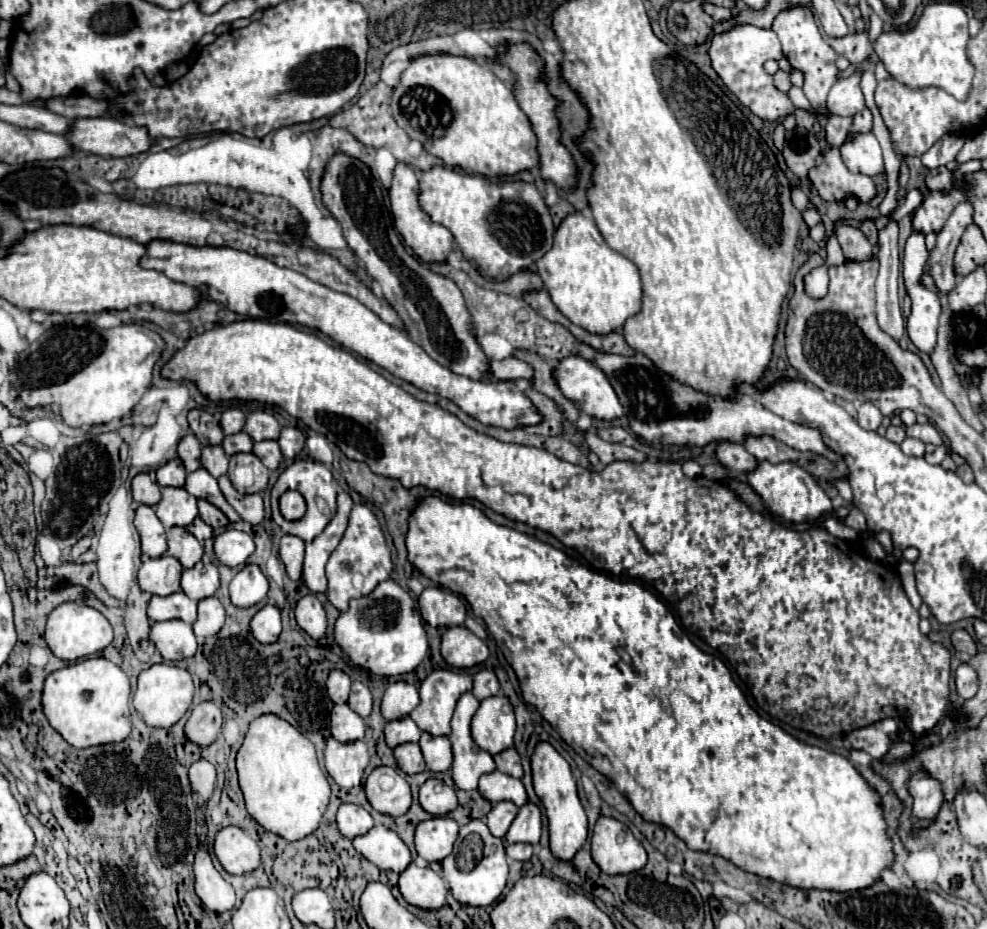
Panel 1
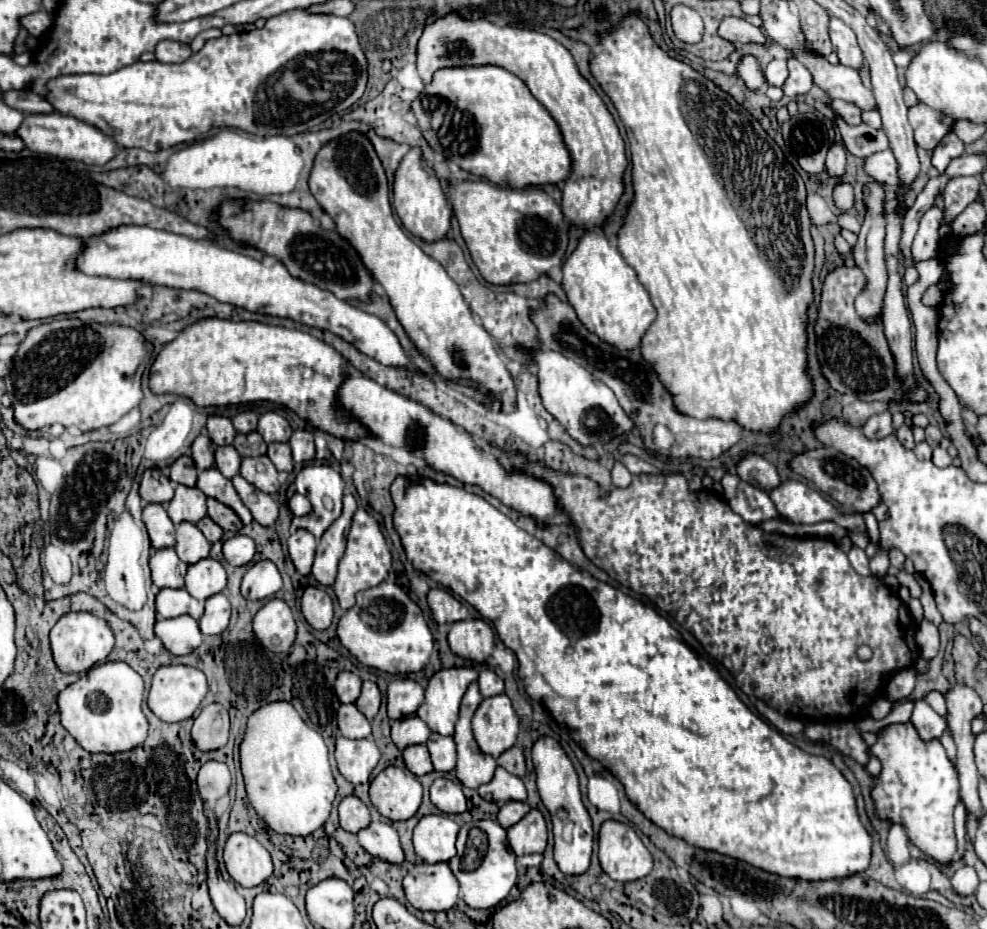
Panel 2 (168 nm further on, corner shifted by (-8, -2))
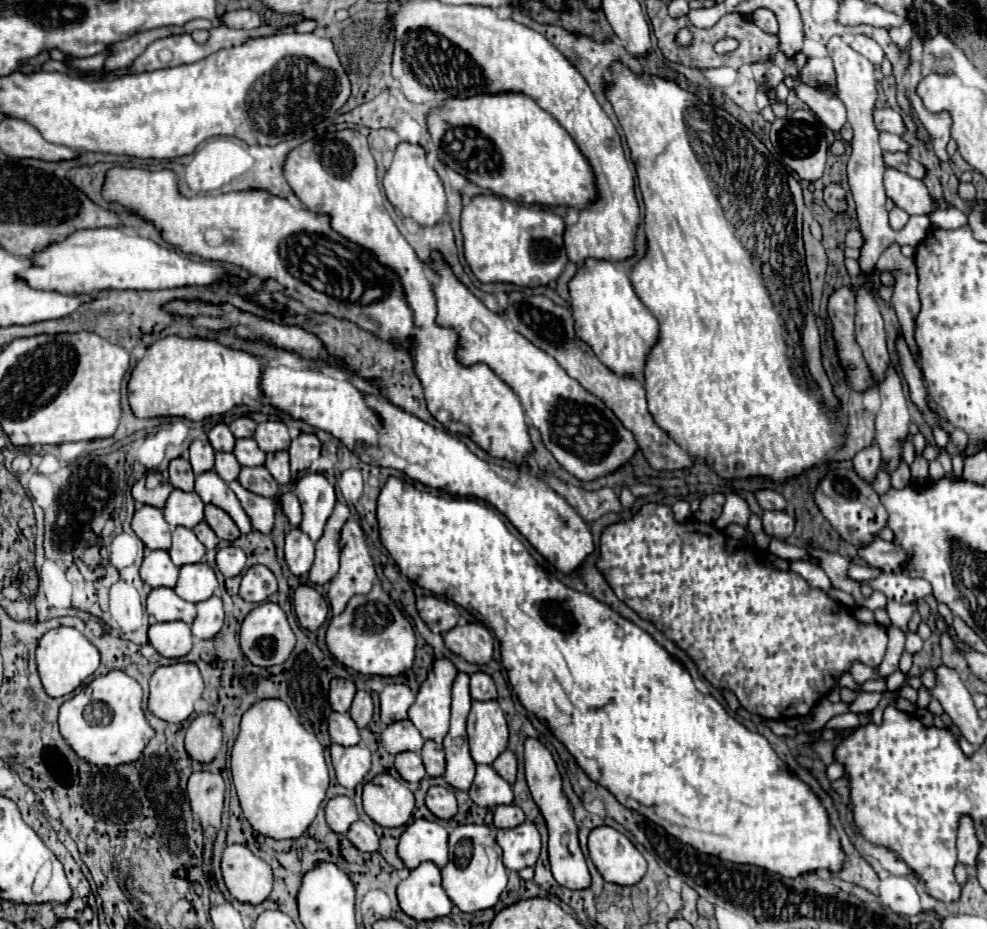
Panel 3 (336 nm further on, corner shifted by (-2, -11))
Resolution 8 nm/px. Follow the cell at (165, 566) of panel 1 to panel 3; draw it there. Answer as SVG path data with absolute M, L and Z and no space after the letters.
M152 550L144 556L140 578L152 588L174 588L178 580L178 568L172 564L166 550Z

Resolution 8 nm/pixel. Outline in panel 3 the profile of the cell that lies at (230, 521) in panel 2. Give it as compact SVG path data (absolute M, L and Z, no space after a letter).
M212 504L206 506L206 510L204 510L204 520L210 524L210 528L212 528L212 530L216 532L216 536L222 538L222 540L232 542L232 540L236 540L236 538L240 536L240 530L238 530L238 526L234 524L234 520L232 520L224 510L220 510L220 508L212 506Z

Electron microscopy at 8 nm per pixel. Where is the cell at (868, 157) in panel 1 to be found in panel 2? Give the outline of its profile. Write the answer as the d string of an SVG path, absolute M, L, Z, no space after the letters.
M890 149L866 157L866 173L884 185L892 185L892 187L902 185L898 175L898 163Z

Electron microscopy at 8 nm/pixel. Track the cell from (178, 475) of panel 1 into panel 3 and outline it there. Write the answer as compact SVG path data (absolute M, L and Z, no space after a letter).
M176 458L170 462L170 484L178 490L184 492L192 492L194 490L194 472L188 460L184 458Z

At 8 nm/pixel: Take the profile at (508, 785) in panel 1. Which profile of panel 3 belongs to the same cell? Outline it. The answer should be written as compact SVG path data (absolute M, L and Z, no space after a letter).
M480 764L476 768L476 778L468 794L482 808L496 808L500 804L512 804L514 800L514 792L510 784L504 778L500 778L492 770L492 766L486 766L486 764Z

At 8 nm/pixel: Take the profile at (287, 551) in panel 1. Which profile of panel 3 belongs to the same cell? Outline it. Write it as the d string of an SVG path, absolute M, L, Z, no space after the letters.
M294 528L286 534L286 564L294 576L304 576L314 562L314 542L300 530Z

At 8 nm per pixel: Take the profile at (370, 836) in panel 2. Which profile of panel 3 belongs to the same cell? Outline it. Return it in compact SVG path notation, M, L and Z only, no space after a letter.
M362 820L354 822L350 826L350 832L346 834L346 838L360 850L360 852L378 852L380 848L380 838L374 832L374 828L370 828L368 824L364 824Z

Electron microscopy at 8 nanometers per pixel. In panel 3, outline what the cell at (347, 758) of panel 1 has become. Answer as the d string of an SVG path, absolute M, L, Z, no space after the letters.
M332 744L330 752L338 784L344 788L356 788L370 770L370 750L364 746L344 748L340 744Z

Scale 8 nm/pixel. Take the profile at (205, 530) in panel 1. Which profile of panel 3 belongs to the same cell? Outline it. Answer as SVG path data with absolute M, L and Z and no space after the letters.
M200 522L198 526L194 526L192 528L192 532L196 534L196 538L208 548L208 550L212 550L212 548L216 548L218 546L218 536L212 532L212 528L206 524L206 522Z

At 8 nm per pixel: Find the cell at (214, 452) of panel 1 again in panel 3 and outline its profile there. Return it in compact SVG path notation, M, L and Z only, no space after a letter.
M216 452L216 464L214 464L216 474L224 480L224 482L232 482L238 478L240 472L240 464L236 460L234 454L228 452Z

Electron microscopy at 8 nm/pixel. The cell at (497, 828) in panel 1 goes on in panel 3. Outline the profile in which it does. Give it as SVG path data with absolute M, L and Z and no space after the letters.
M516 804L498 806L494 810L494 826L496 828L516 828L524 820L526 820L526 816L524 816L524 812Z

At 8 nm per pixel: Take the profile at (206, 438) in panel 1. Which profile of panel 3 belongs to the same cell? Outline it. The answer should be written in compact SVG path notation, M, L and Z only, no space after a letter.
M216 424L210 432L208 432L208 440L212 444L212 448L218 452L232 452L234 450L234 442L236 438L232 436L230 428L226 424Z

